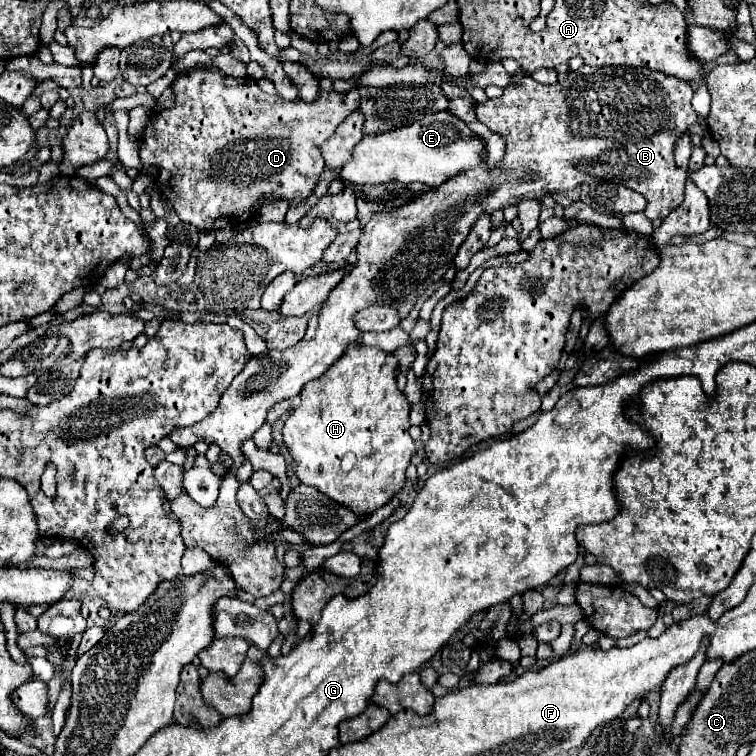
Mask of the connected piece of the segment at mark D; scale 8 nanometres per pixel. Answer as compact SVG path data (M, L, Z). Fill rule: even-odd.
M199 67L199 69L189 69L189 71L185 71L185 73L179 73L179 75L175 77L175 81L173 81L171 87L173 87L173 93L175 93L175 97L177 97L177 99L175 99L175 107L173 107L173 109L167 109L167 111L157 111L157 113L151 117L151 121L147 123L145 133L143 133L141 163L143 163L145 167L149 167L149 165L159 167L159 177L165 177L165 179L157 179L157 181L155 181L155 183L157 183L157 189L159 189L163 195L167 195L169 203L173 205L173 209L177 211L177 215L179 215L181 221L187 221L187 223L195 225L195 227L201 229L201 231L225 229L225 227L237 225L237 221L243 223L243 221L255 217L255 213L257 213L257 209L259 209L261 205L269 203L269 201L275 201L275 199L287 199L291 205L303 203L303 201L311 195L311 191L313 191L313 187L317 185L319 175L321 175L321 171L323 171L323 167L325 167L323 155L321 155L321 149L319 149L321 143L323 143L327 137L331 137L331 135L335 133L337 125L339 125L347 115L351 115L355 109L359 109L359 91L357 91L357 89L351 89L351 91L347 91L347 93L337 93L337 91L325 93L325 91L319 91L317 99L311 101L311 103L305 103L305 101L301 101L301 99L299 99L299 101L285 101L285 99L281 99L279 95L267 95L267 93L263 93L251 77L239 77L239 79L235 79L235 77L223 75L223 73L217 71L217 69L201 69L201 67Z

